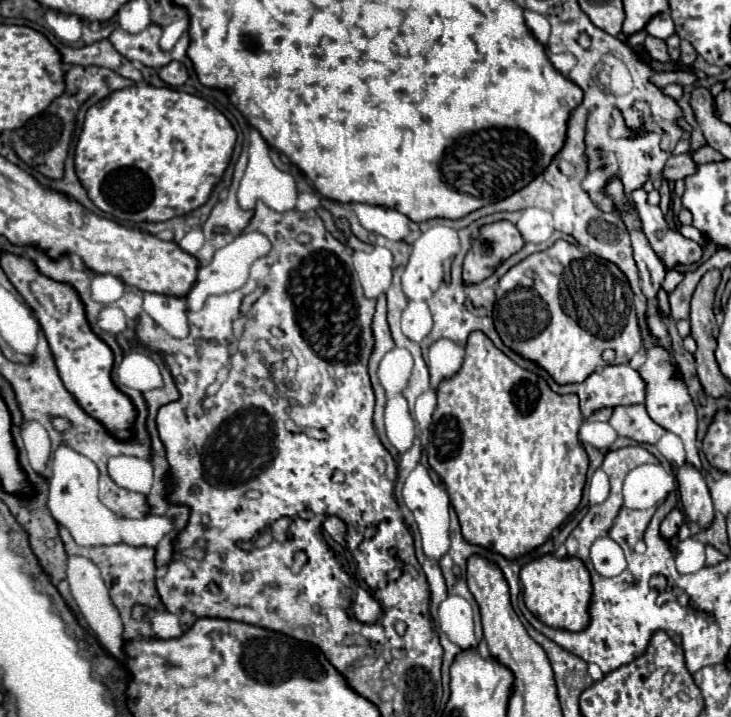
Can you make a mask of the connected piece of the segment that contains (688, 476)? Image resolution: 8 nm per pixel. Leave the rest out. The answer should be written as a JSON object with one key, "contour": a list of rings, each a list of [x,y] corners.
{"contour":[[[684,464],[682,468],[678,468],[676,478],[680,484],[680,500],[688,520],[702,530],[708,528],[714,520],[714,508],[706,486],[706,478],[690,464]]]}

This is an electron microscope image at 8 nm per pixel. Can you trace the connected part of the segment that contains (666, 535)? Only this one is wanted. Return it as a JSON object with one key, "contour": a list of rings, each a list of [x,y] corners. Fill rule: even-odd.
{"contour":[[[674,508],[674,510],[664,518],[664,522],[662,522],[662,526],[660,526],[660,536],[662,536],[664,540],[674,538],[674,536],[678,534],[678,528],[682,526],[682,522],[684,522],[684,518],[682,518],[680,510]]]}

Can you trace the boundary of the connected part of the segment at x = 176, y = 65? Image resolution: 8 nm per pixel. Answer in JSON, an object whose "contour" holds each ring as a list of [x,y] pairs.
{"contour":[[[170,62],[170,64],[166,64],[164,68],[160,68],[160,78],[168,84],[168,86],[172,86],[172,88],[180,88],[184,82],[186,82],[186,78],[188,78],[188,72],[186,72],[186,68],[184,68],[184,64],[180,64],[180,62]]]}

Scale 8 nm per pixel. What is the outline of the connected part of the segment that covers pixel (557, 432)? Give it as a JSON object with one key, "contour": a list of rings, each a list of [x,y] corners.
{"contour":[[[474,332],[468,338],[460,372],[450,380],[442,380],[436,392],[438,408],[430,426],[428,464],[448,490],[464,540],[502,554],[508,560],[530,554],[562,526],[582,498],[588,456],[578,442],[582,414],[576,394],[560,396],[552,392],[540,376],[514,364],[482,332]]]}

